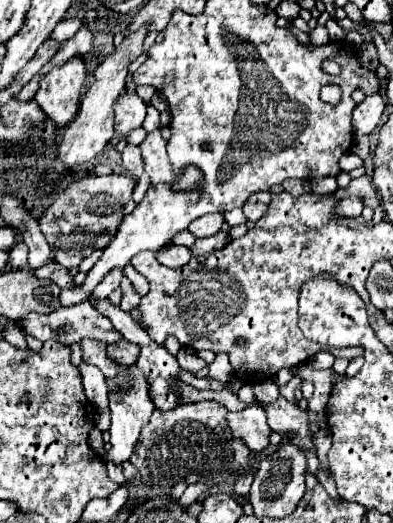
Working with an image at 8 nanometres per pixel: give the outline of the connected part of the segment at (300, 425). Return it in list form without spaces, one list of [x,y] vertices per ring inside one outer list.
[[[279,396],[275,402],[269,402],[269,404],[263,404],[263,402],[257,402],[257,404],[261,404],[265,408],[267,420],[275,432],[285,432],[285,430],[297,432],[295,444],[315,448],[313,440],[311,440],[313,434],[307,426],[309,424],[307,410],[301,410],[297,404],[285,400],[283,396]]]

